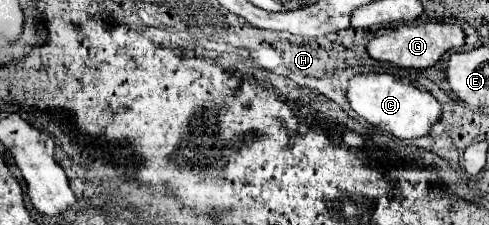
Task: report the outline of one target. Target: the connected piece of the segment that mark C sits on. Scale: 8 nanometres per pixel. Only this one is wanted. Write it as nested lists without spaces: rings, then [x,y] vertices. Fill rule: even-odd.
[[[389,73],[356,74],[350,80],[348,102],[358,116],[368,120],[376,128],[394,134],[400,140],[426,136],[442,116],[442,106],[430,92],[412,84],[402,84],[400,78]]]

